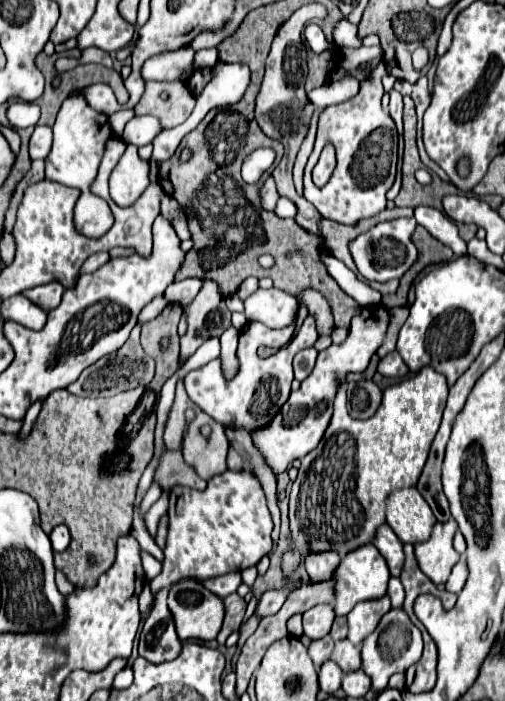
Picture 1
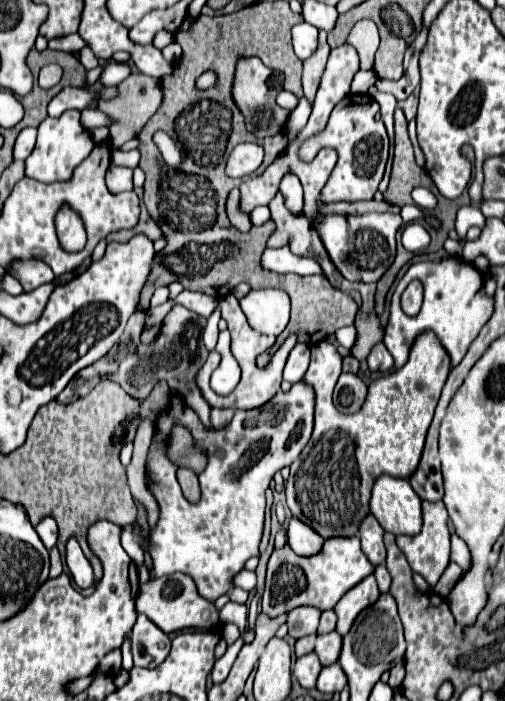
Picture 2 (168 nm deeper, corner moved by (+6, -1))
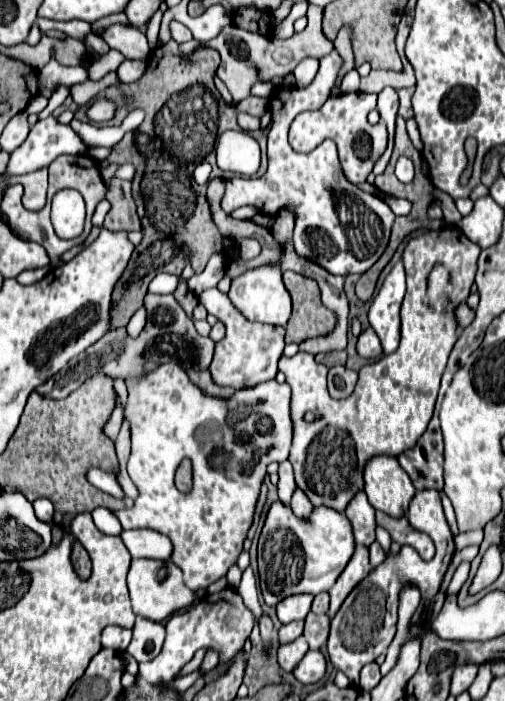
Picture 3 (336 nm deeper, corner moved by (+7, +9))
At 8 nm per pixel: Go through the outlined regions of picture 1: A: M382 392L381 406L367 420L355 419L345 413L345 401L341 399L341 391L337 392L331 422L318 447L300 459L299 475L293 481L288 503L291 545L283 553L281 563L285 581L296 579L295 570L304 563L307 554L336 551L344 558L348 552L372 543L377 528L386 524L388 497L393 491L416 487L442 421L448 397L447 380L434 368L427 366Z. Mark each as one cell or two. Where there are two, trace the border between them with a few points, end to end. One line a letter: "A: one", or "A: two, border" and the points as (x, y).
A: one

